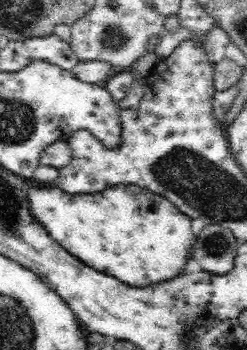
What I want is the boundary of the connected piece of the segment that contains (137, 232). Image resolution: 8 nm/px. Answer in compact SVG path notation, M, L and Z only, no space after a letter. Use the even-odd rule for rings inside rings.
M38 184L25 188L31 213L49 232L49 236L68 253L96 271L111 275L133 287L145 287L149 283L171 279L185 269L192 245L192 219L163 195L131 184L109 186L103 191L87 195L67 193L56 184Z

